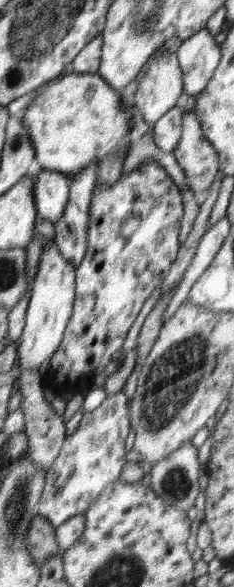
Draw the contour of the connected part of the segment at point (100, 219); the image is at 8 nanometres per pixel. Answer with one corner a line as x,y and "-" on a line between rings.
154,159
142,162
133,172
124,174
124,177
111,186
94,188
89,210
87,250
82,261
75,266
75,300
72,313
60,348
50,359
47,370
47,374
53,376
59,396
67,393
85,394
94,384
96,376
111,370
111,356
124,344
144,302
168,275
170,266
178,255
183,211
179,187

